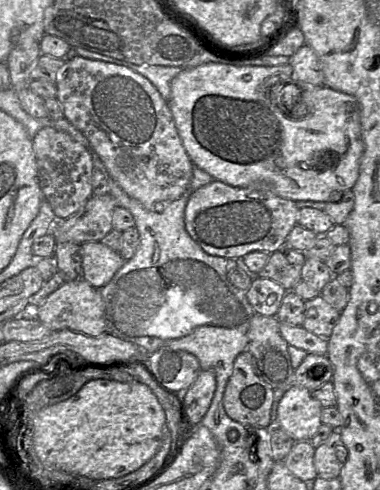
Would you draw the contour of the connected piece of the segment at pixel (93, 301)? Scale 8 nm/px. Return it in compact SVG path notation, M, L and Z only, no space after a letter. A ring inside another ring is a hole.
M83 279L66 281L34 310L34 316L51 331L68 329L92 337L107 333L100 289L95 289Z

